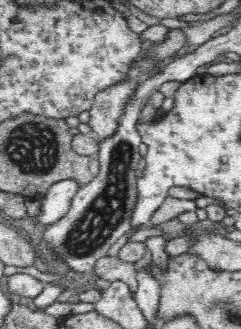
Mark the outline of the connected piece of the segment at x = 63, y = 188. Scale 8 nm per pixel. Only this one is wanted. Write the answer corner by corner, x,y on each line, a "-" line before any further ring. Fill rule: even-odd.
76,179
59,180
52,184
45,194
39,197
40,213
33,221
46,226
58,222
68,212
80,187

